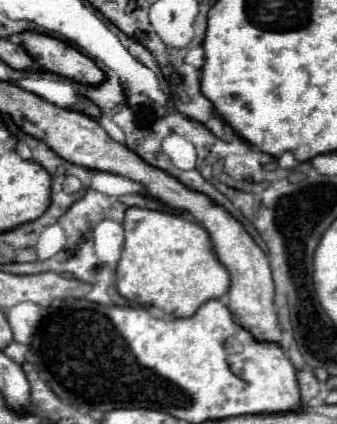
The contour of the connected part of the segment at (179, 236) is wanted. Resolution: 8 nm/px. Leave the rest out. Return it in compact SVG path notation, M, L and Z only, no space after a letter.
M130 207L124 217L124 251L116 267L116 287L118 293L130 303L140 303L146 307L152 305L162 309L166 315L180 319L194 315L202 303L222 297L230 287L230 277L228 271L218 263L210 237L202 225L182 215Z

